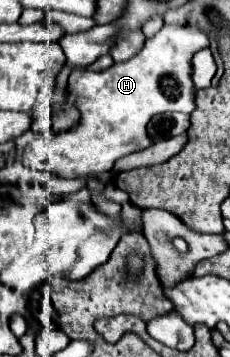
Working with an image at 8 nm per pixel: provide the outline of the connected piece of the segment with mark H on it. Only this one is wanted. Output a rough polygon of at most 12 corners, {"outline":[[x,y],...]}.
{"outline":[[163,25],[133,59],[69,77],[77,125],[21,163],[75,179],[149,147],[195,109],[203,31]]}

